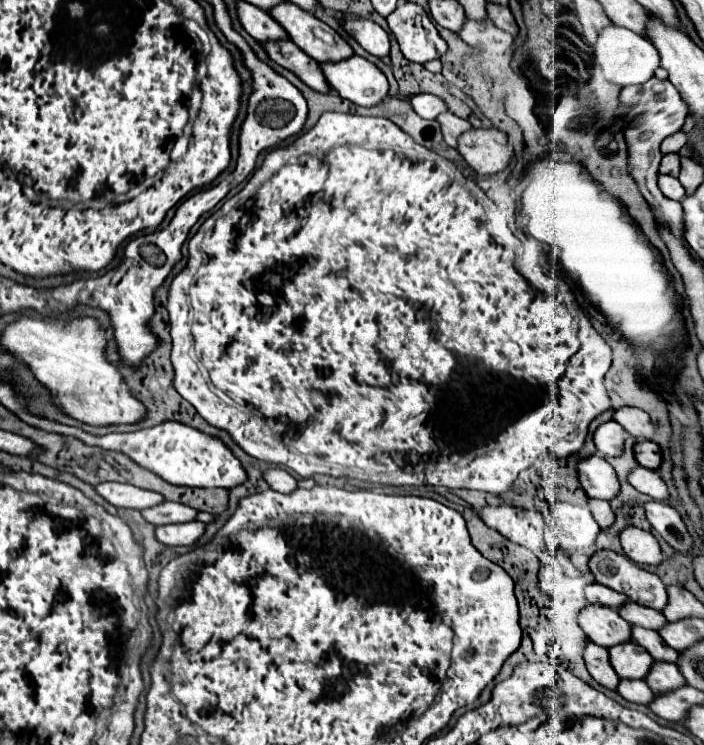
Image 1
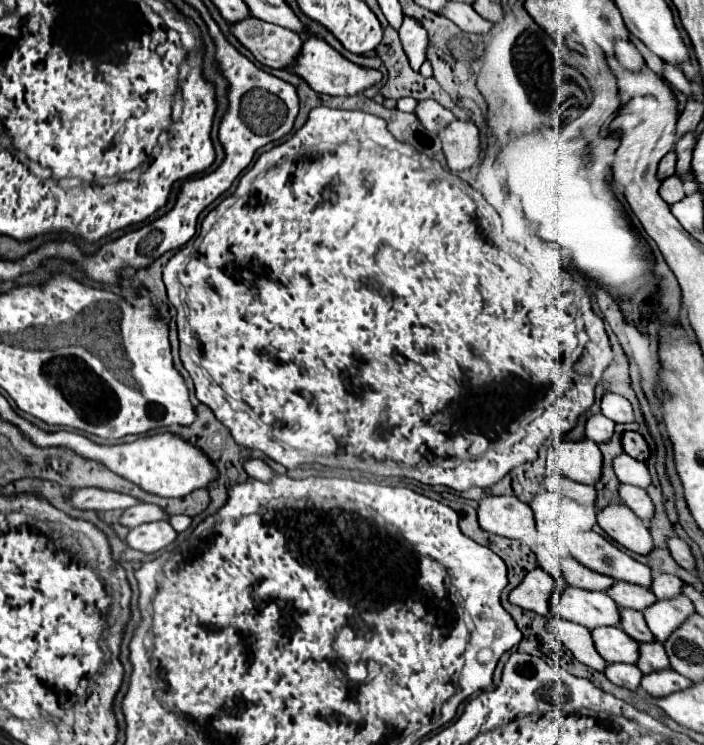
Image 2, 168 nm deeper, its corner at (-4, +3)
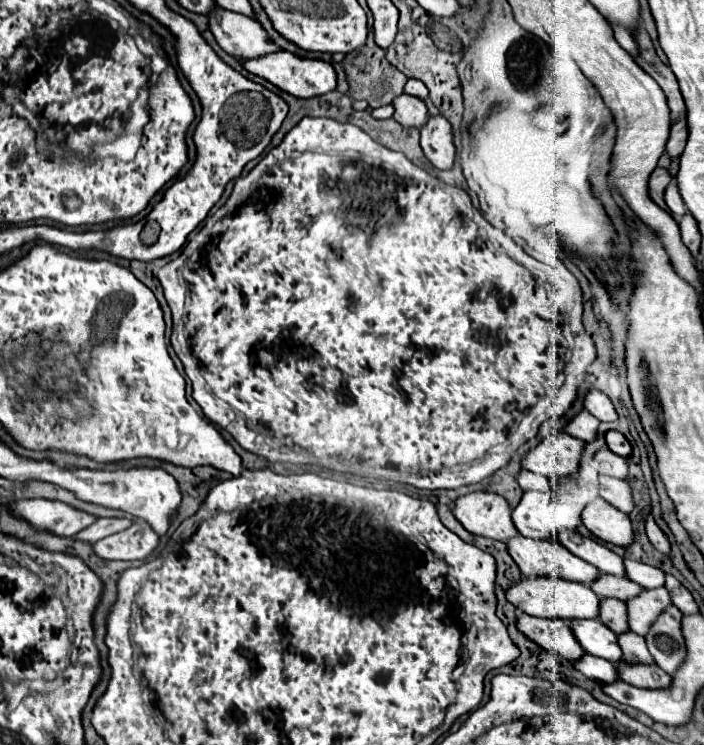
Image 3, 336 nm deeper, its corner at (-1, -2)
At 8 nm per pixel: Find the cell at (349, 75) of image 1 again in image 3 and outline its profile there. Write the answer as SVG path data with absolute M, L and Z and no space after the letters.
M289 51L271 53L267 57L259 57L253 61L243 61L243 67L247 71L259 75L259 77L265 77L267 81L271 81L281 91L295 95L295 97L303 97L303 99L325 95L325 93L331 93L337 89L337 73L329 61L299 57L297 53L289 53Z

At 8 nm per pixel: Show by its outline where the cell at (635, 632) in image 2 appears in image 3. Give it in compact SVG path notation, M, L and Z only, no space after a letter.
M613 599L601 601L601 617L599 617L613 633L621 635L629 631L629 619L627 619L627 605Z

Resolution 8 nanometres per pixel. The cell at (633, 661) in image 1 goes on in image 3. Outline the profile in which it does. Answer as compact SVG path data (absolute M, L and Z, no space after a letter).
M581 619L581 621L571 621L571 629L581 643L581 647L595 657L607 659L613 665L623 661L621 647L617 643L617 635L607 629L607 625L599 619Z

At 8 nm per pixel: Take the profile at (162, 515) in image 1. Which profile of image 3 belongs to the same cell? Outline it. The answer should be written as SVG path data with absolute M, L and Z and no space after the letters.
M113 517L113 519L97 519L93 525L89 525L87 529L83 529L81 533L75 535L75 539L85 539L89 543L97 543L113 533L119 533L123 529L129 529L133 525L131 519L125 517Z

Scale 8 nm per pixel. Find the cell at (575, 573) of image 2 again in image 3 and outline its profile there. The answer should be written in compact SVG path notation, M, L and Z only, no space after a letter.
M513 537L507 541L507 549L509 549L509 555L515 559L515 563L519 565L519 569L523 571L523 575L527 575L531 579L533 577L563 577L567 581L591 585L593 581L597 581L601 577L599 569L581 561L573 553L569 553L557 539L535 541L535 539L527 539L527 537Z

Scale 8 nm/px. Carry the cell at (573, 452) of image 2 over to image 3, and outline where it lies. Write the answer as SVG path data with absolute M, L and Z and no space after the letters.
M551 433L527 453L523 467L547 477L575 475L579 471L583 449L585 441L575 439L567 433Z

